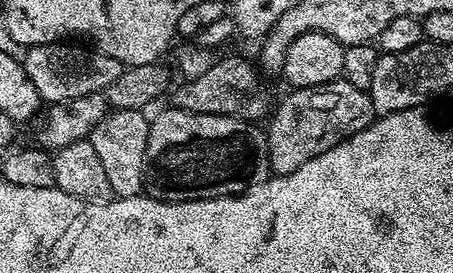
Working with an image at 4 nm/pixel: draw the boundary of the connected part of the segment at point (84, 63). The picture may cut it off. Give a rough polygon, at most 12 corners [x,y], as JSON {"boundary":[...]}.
{"boundary":[[31,45],[22,61],[41,101],[103,92],[125,70],[92,46]]}

